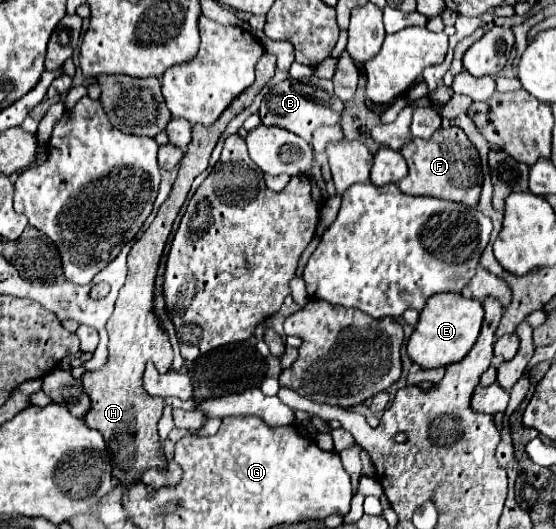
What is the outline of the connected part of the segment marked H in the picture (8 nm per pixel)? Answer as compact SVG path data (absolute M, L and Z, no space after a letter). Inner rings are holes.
M265 53L263 59L259 59L259 63L255 67L255 75L257 75L255 83L247 91L243 91L243 95L239 95L239 99L235 99L235 103L231 103L231 107L227 107L227 111L223 111L223 115L213 125L209 125L209 127L195 125L193 127L193 133L191 133L193 137L191 137L191 143L187 145L187 155L181 161L179 175L175 179L171 195L159 207L157 217L151 223L151 227L141 235L139 241L135 241L135 245L129 251L129 257L127 257L129 275L127 275L125 285L119 291L115 311L107 321L107 333L109 333L107 363L97 371L83 373L83 377L81 377L83 389L87 391L87 395L91 397L91 403L93 403L91 411L87 413L85 423L103 435L107 449L109 449L113 475L121 483L137 481L145 469L151 469L151 467L165 469L167 467L167 461L165 461L161 445L159 445L159 435L157 435L157 421L163 413L163 399L151 397L143 389L143 371L145 371L147 361L153 361L153 365L161 373L169 371L171 363L173 363L173 349L169 343L169 335L163 329L163 325L153 309L155 307L155 277L157 277L157 269L161 263L165 243L167 243L171 227L173 227L173 223L175 223L175 219L185 203L185 197L189 193L193 179L207 169L209 155L211 155L213 147L217 145L221 133L225 131L225 127L229 125L229 121L237 113L241 113L245 107L251 105L255 95L273 77L273 71L275 71L275 55Z

